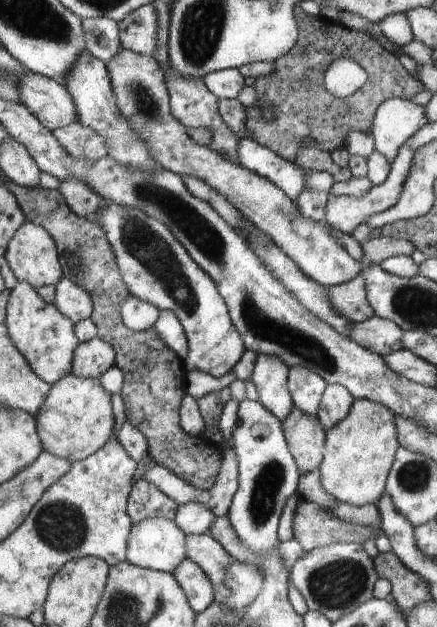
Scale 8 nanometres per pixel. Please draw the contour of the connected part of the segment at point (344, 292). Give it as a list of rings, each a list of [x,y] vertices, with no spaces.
[[[361,275],[340,285],[324,287],[331,306],[351,323],[360,323],[374,312],[368,306]]]

